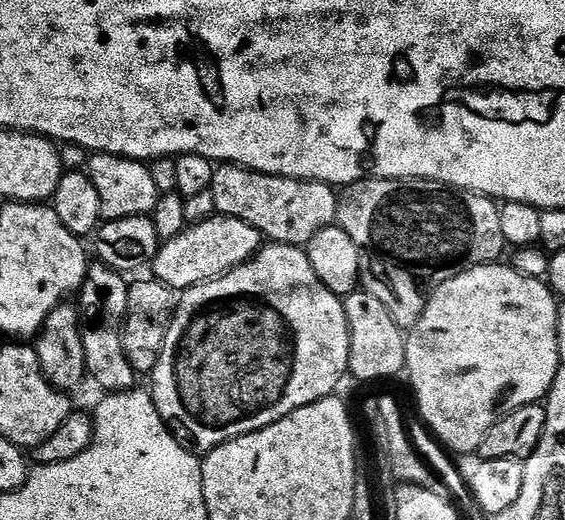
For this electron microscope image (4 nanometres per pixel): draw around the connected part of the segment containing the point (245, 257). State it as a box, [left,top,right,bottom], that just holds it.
[151,214,263,290]

